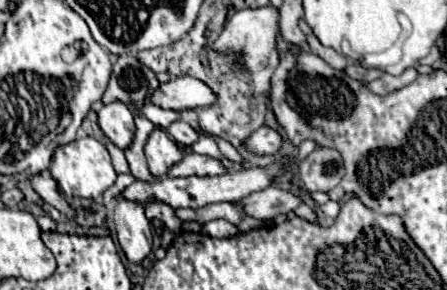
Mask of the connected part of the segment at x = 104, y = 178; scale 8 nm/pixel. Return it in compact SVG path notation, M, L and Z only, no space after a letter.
M81 137L73 143L61 145L55 155L53 155L53 163L51 163L51 175L57 179L59 189L67 195L67 197L83 197L83 199L101 199L103 193L115 183L117 173L113 169L109 151L105 149L105 145L101 145L97 139L93 137Z

